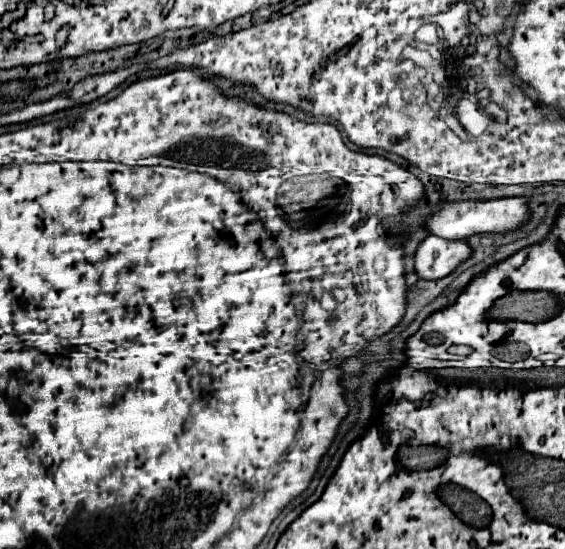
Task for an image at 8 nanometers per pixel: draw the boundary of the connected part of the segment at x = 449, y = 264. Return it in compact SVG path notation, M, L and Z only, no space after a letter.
M427 236L415 250L415 274L425 280L439 280L453 272L459 262L471 256L465 240L449 242L437 236Z

